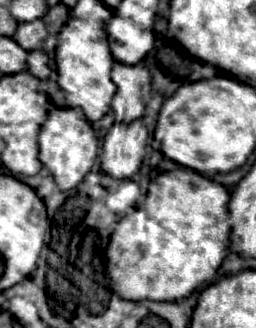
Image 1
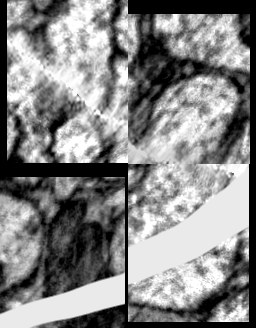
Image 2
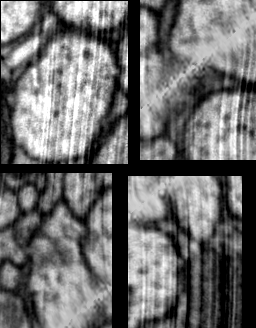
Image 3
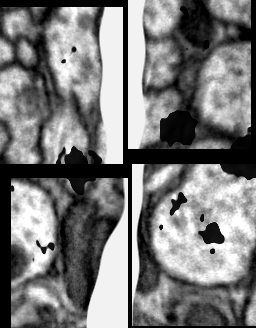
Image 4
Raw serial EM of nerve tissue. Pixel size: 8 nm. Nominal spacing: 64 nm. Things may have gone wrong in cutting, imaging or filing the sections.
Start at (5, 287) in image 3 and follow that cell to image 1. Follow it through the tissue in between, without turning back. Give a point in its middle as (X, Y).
(38, 64)

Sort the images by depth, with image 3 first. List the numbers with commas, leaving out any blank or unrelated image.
3, 4, 2, 1

